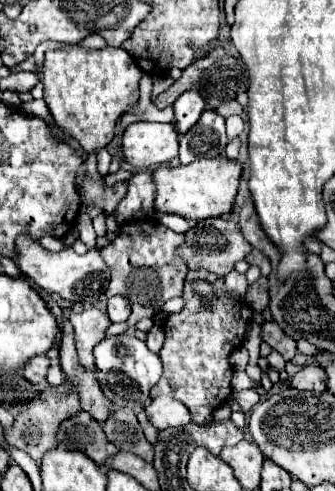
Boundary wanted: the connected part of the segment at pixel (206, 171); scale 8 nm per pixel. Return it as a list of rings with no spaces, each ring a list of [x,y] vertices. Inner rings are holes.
[[[217,155],[213,159],[197,159],[187,167],[179,165],[175,169],[169,165],[161,165],[155,171],[155,183],[157,183],[155,209],[163,213],[175,213],[193,221],[229,215],[239,191],[241,171],[243,167],[239,161],[223,155]]]

